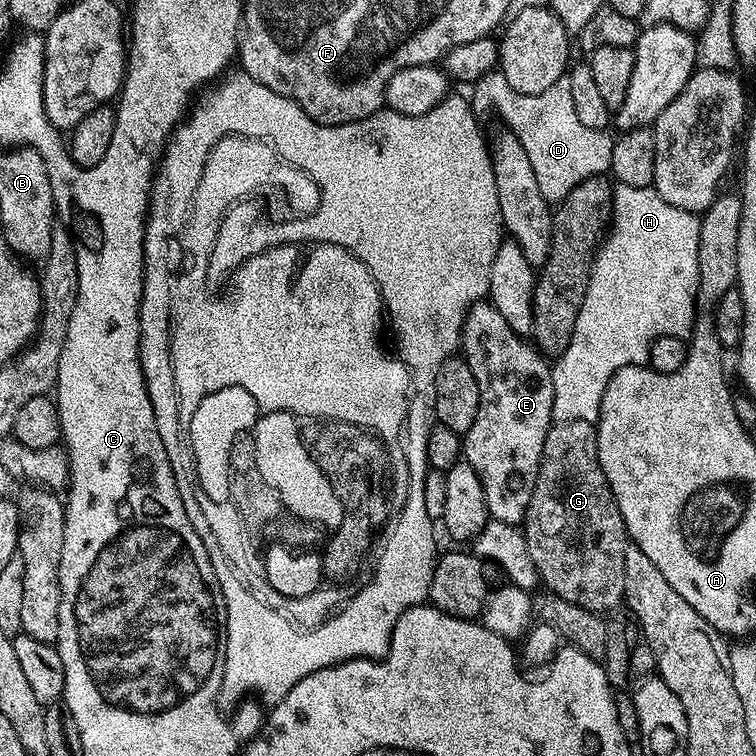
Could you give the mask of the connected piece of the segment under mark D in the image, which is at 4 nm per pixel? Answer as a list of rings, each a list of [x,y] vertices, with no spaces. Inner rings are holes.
[[[493,70],[477,80],[472,91],[470,103],[473,111],[481,115],[497,113],[505,123],[504,126],[522,144],[530,158],[538,188],[550,204],[560,203],[574,186],[581,184],[586,178],[605,175],[611,171],[615,139],[605,129],[591,130],[579,121],[567,75],[554,82],[542,94],[530,96],[515,91],[502,73]]]

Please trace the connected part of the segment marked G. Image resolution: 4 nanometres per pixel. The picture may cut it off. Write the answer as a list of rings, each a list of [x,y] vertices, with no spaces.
[[[590,422],[553,423],[548,436],[544,439],[540,473],[536,479],[534,498],[528,507],[522,531],[526,546],[529,547],[530,558],[533,559],[539,579],[547,591],[566,598],[566,602],[574,602],[576,609],[583,610],[585,613],[608,611],[611,613],[616,610],[611,610],[611,608],[621,607],[624,604],[626,550],[630,541],[624,519],[618,510],[618,502],[598,462],[596,424]]]

